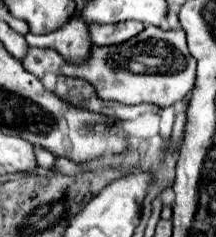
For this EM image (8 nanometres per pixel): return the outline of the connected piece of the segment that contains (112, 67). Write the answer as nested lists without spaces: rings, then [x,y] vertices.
[[[147,25],[137,37],[121,45],[93,47],[89,59],[81,65],[71,65],[57,51],[39,47],[31,47],[27,51],[23,65],[37,77],[43,73],[81,77],[95,85],[101,99],[113,99],[125,105],[155,103],[159,107],[169,107],[175,101],[185,99],[195,87],[195,59],[187,51],[185,31],[163,31],[153,25]]]

